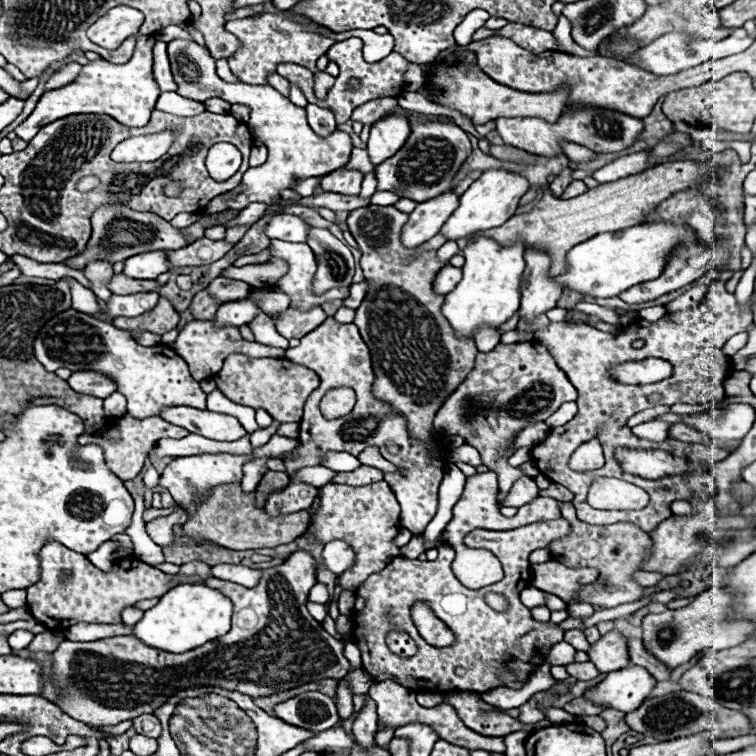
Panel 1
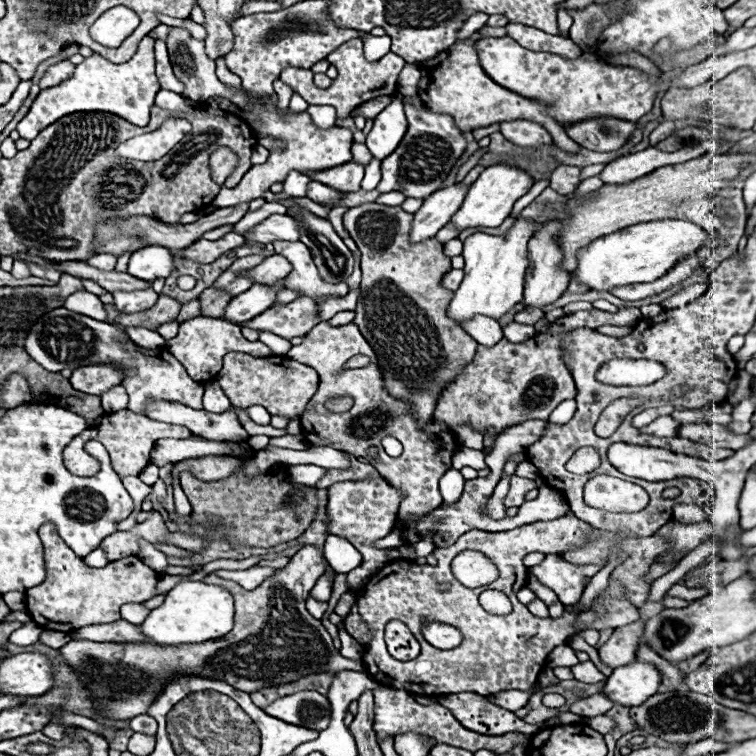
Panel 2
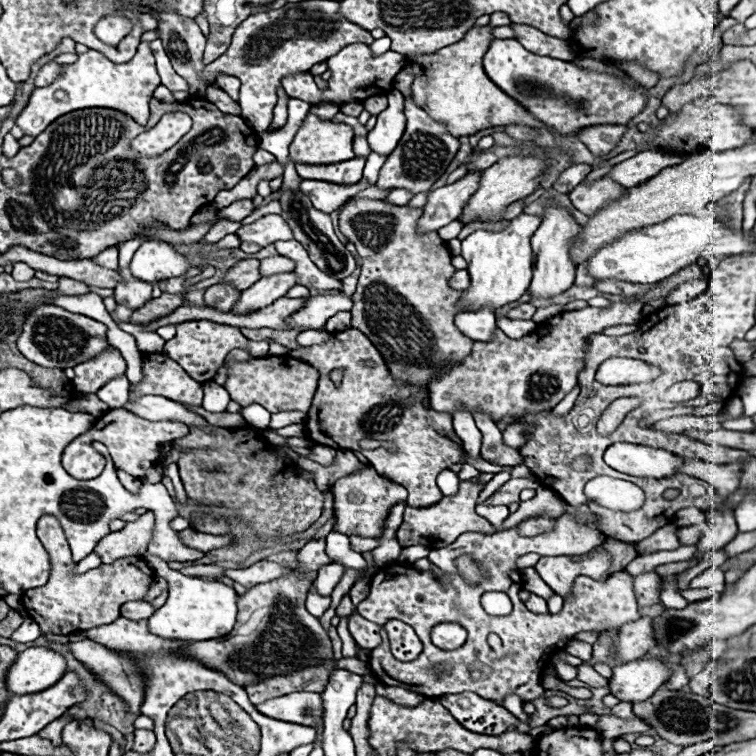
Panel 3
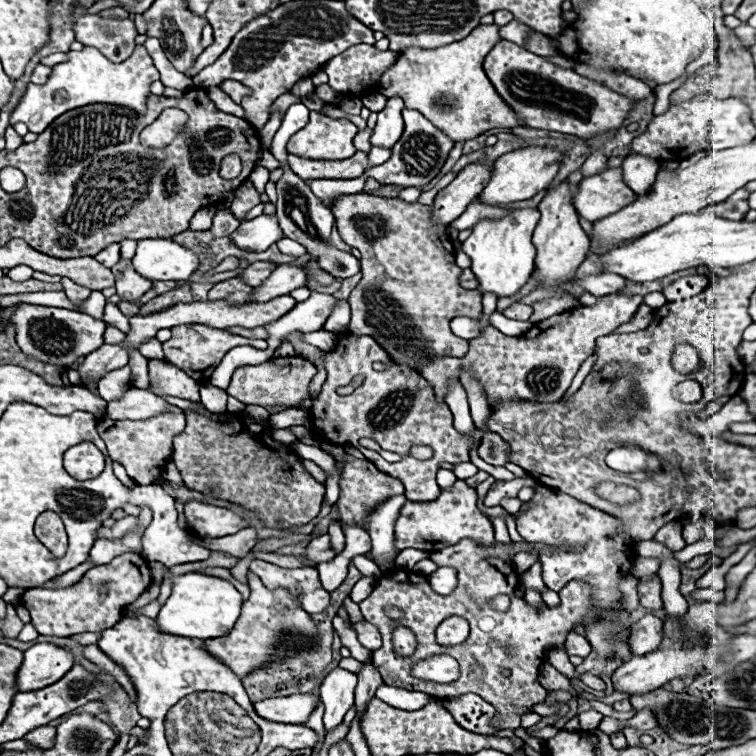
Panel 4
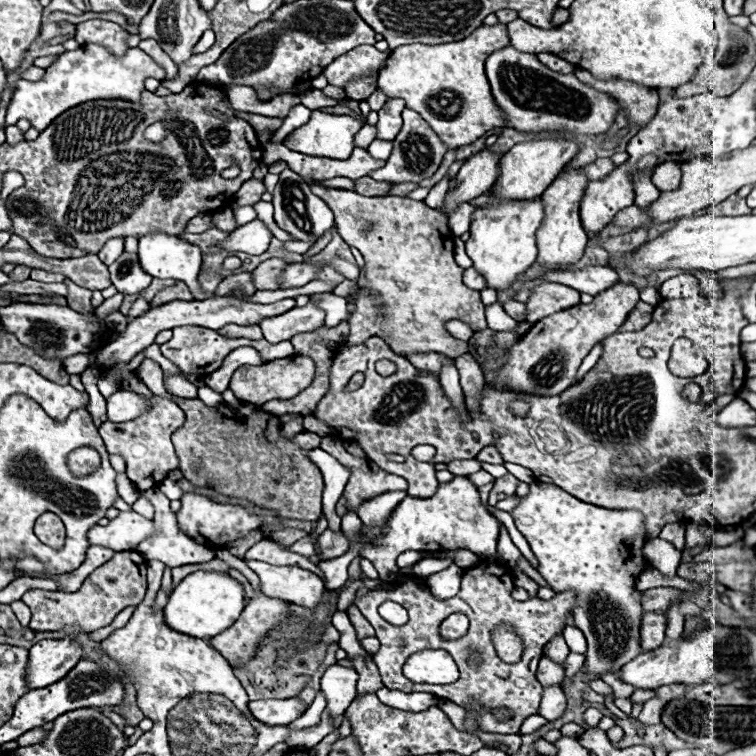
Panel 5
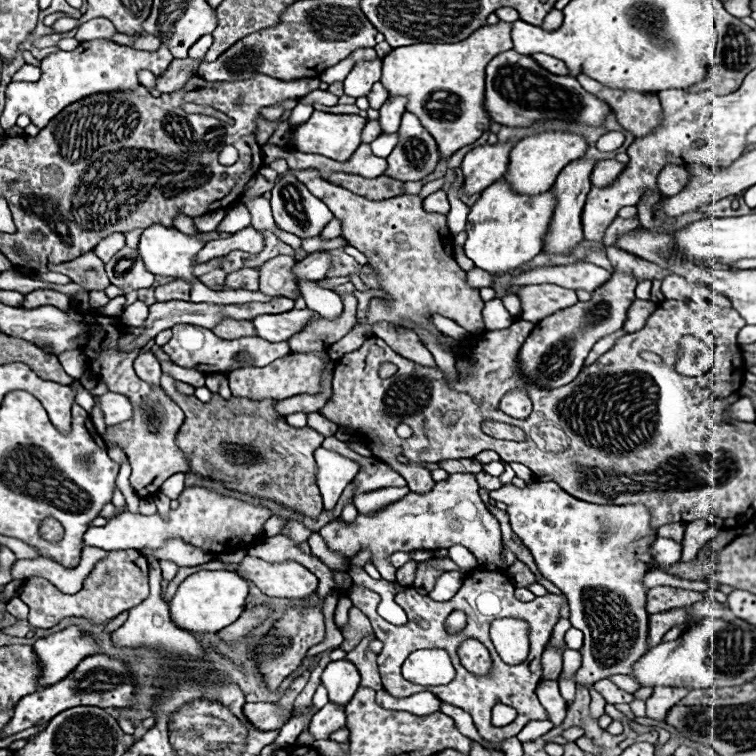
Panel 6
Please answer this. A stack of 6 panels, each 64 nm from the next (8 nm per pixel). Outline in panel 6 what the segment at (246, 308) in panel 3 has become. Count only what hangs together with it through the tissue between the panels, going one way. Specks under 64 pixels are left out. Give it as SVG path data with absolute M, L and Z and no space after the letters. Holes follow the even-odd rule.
M326 252L308 254L302 262L292 268L294 282L300 280L322 280L326 278L326 270L330 268L330 256Z

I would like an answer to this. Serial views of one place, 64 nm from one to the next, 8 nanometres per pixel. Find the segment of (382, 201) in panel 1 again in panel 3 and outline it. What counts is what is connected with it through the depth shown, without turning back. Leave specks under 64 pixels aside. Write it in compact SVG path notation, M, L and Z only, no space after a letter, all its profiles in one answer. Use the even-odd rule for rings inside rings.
M392 190L384 200L388 204L394 204L394 206L404 206L410 198L412 198L412 194L408 190Z

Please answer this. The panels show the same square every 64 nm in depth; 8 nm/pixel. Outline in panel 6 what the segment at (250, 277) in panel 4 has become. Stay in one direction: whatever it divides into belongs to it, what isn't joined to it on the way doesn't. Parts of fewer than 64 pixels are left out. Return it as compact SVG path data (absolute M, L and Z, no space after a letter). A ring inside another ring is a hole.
M276 256L262 264L260 270L260 292L264 294L282 294L286 298L296 300L300 294L296 294L298 286L292 280L292 266L294 260L290 256Z

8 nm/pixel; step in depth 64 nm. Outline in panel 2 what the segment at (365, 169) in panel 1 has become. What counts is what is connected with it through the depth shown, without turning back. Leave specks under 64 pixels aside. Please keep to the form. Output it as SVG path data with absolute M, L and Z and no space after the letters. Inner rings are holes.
M352 144L352 162L368 166L372 160L372 154L368 152L366 144Z

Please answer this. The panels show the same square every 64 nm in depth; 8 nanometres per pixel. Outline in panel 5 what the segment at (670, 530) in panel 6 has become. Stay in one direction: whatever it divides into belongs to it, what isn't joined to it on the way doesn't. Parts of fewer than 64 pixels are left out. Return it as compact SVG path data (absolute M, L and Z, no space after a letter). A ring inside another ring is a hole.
M672 522L672 524L664 526L658 538L662 538L662 540L668 540L668 542L672 542L672 544L674 544L678 550L683 550L685 546L684 524L682 524L682 522Z

